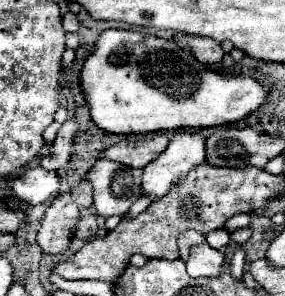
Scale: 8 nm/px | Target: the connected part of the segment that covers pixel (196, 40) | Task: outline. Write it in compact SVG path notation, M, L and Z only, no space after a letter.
M176 33L174 41L186 45L196 55L196 59L208 67L216 67L222 61L224 51L220 43L212 41L210 37L188 37L186 33Z

